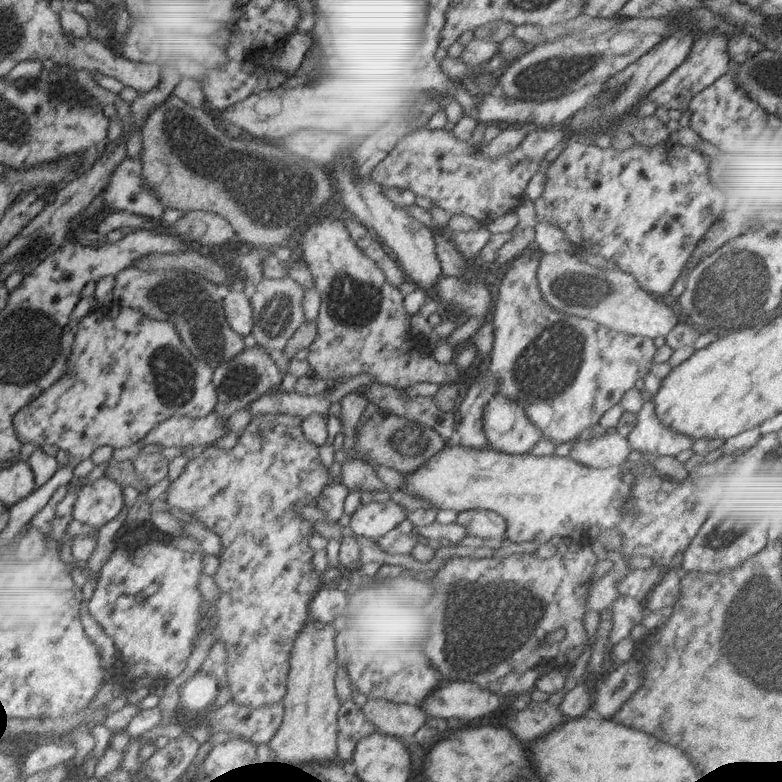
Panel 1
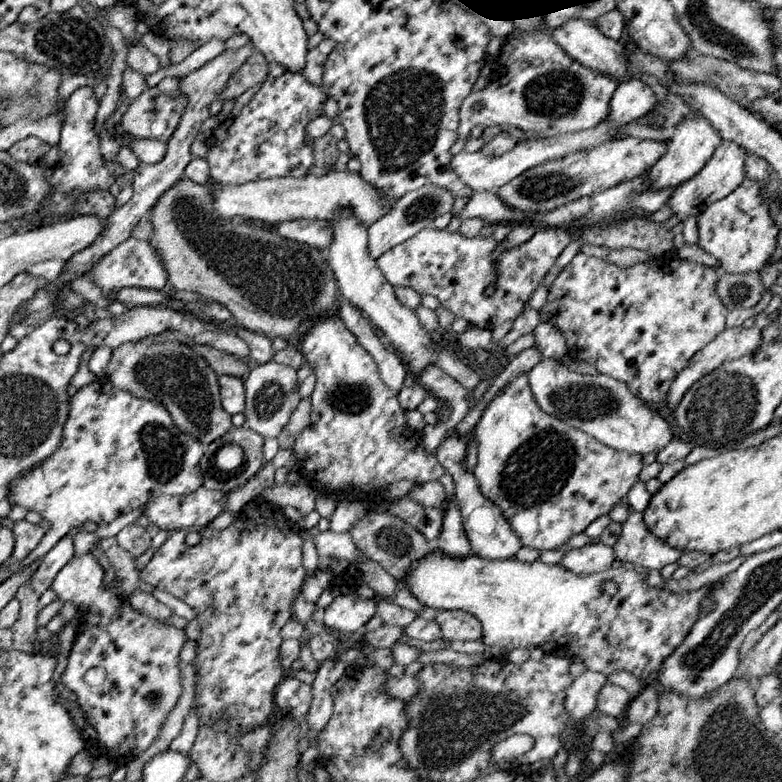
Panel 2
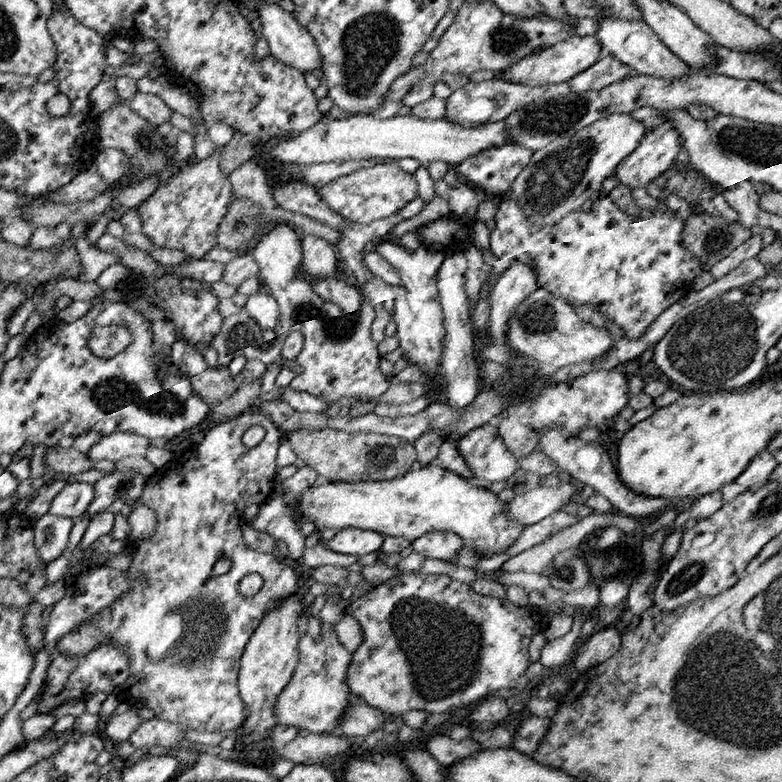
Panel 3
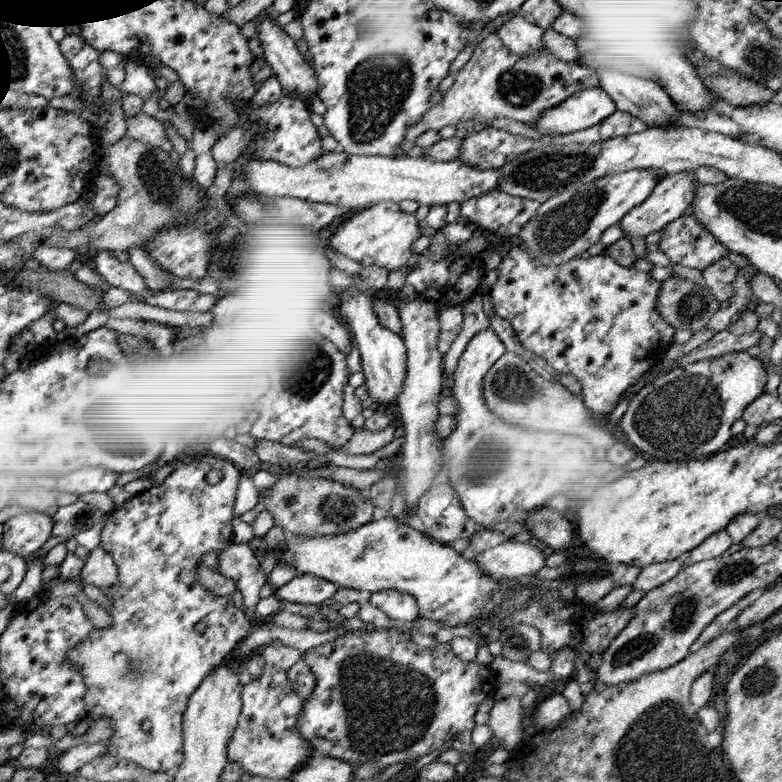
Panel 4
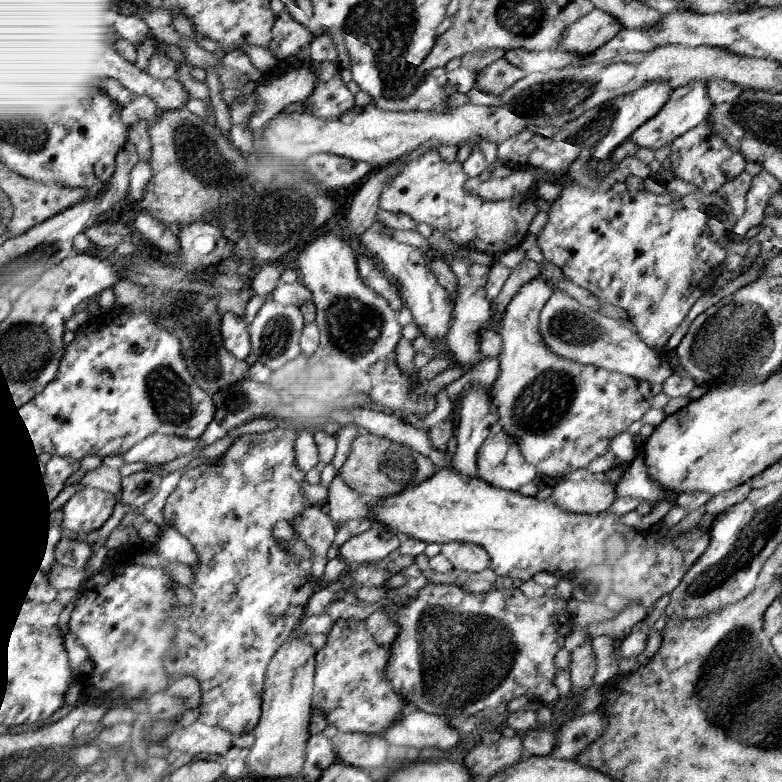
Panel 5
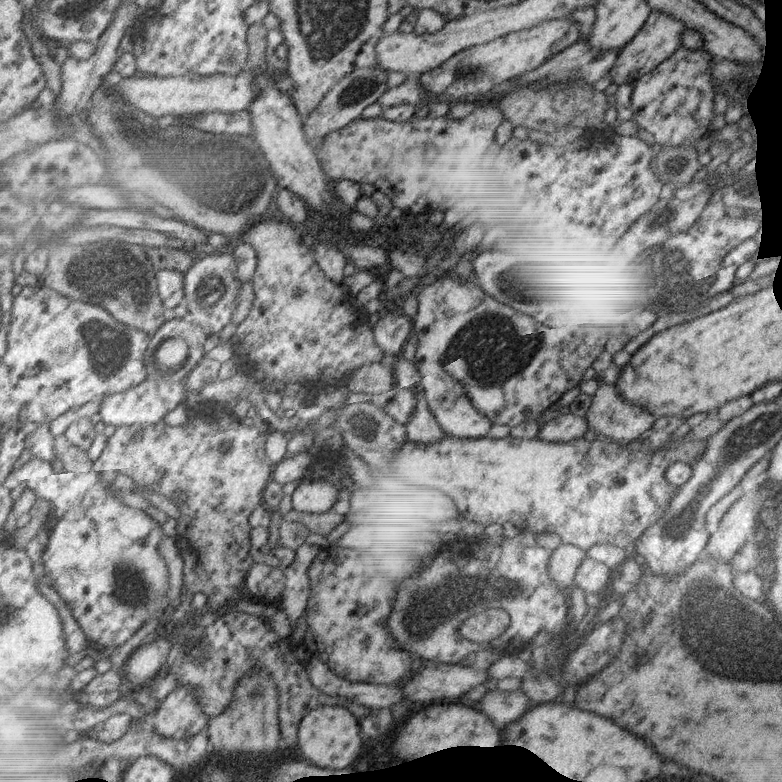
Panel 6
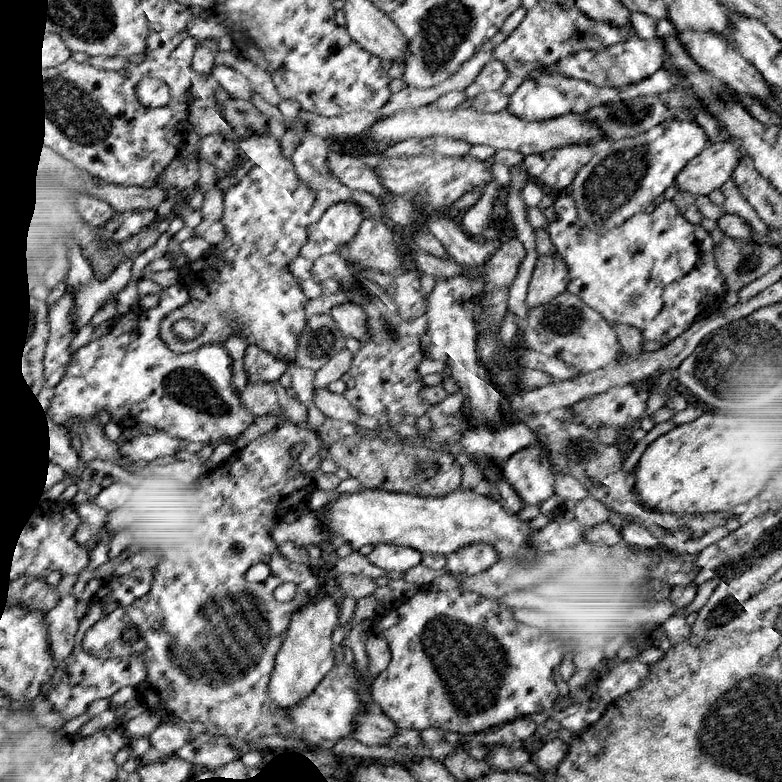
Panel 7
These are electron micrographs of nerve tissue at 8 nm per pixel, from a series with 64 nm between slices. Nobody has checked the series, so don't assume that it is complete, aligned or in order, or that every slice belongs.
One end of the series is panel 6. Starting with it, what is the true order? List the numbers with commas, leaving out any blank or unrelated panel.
6, 2, 1, 5, 4, 3, 7

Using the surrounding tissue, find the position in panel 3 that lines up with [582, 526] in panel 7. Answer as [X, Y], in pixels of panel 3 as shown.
[541, 498]

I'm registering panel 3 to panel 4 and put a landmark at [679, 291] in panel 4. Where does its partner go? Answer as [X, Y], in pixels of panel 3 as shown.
[708, 219]

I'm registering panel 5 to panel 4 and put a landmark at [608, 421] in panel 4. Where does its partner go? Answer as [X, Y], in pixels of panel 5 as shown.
[660, 354]

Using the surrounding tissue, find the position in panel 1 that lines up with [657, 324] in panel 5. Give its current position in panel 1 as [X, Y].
[654, 278]

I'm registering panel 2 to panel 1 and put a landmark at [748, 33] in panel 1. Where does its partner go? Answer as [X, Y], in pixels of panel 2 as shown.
[758, 155]

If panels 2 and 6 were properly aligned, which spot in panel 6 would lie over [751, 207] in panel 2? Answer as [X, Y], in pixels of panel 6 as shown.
[680, 80]

